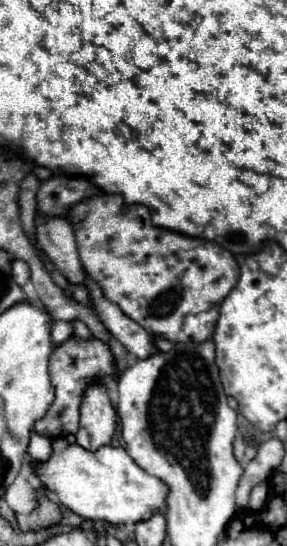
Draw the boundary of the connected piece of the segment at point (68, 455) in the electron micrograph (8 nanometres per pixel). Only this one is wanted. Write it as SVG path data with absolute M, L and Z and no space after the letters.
M57 438L53 440L51 458L37 464L37 474L65 508L85 520L99 520L111 526L137 524L167 510L169 486L141 470L123 448L103 446L97 452L89 452L77 444L67 444L65 438Z

